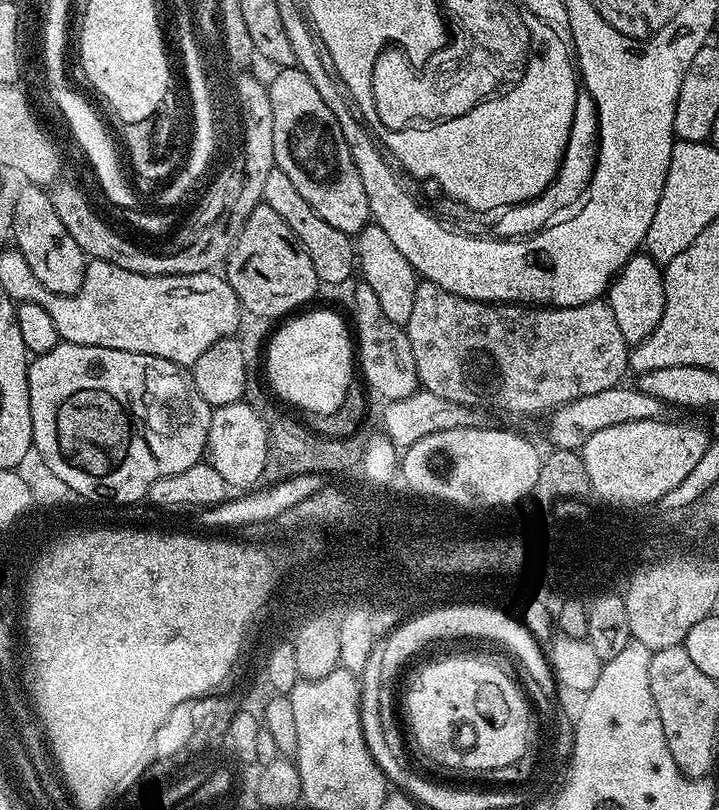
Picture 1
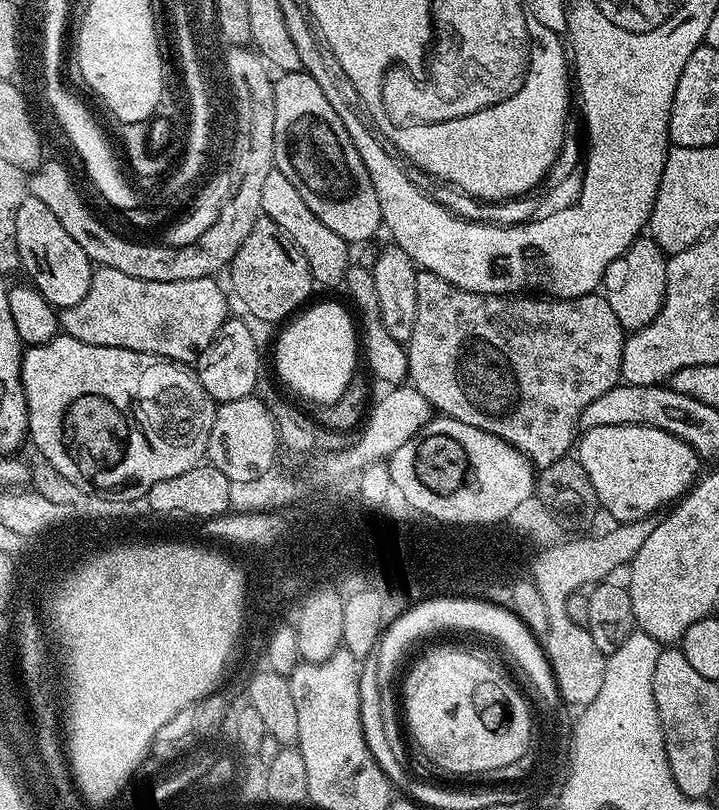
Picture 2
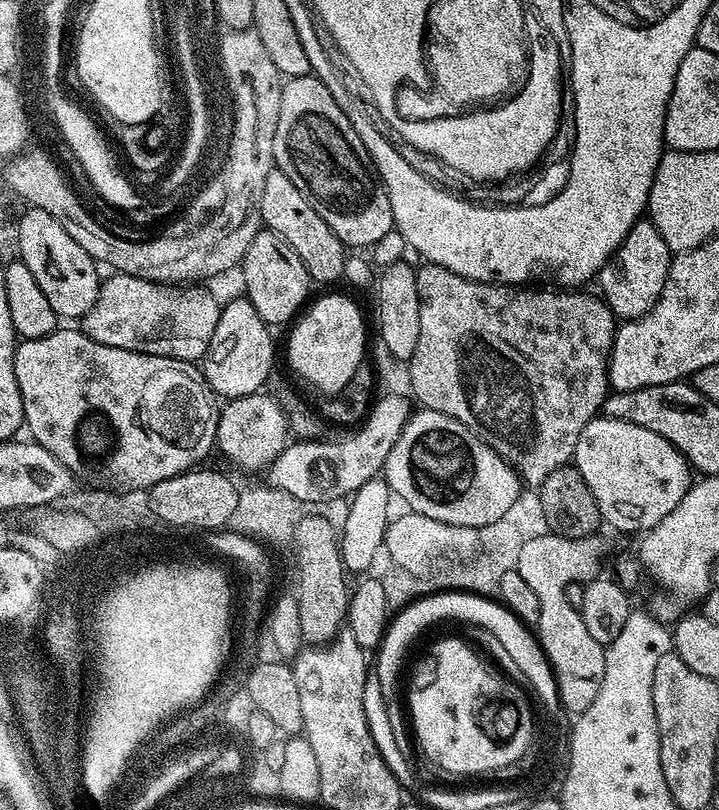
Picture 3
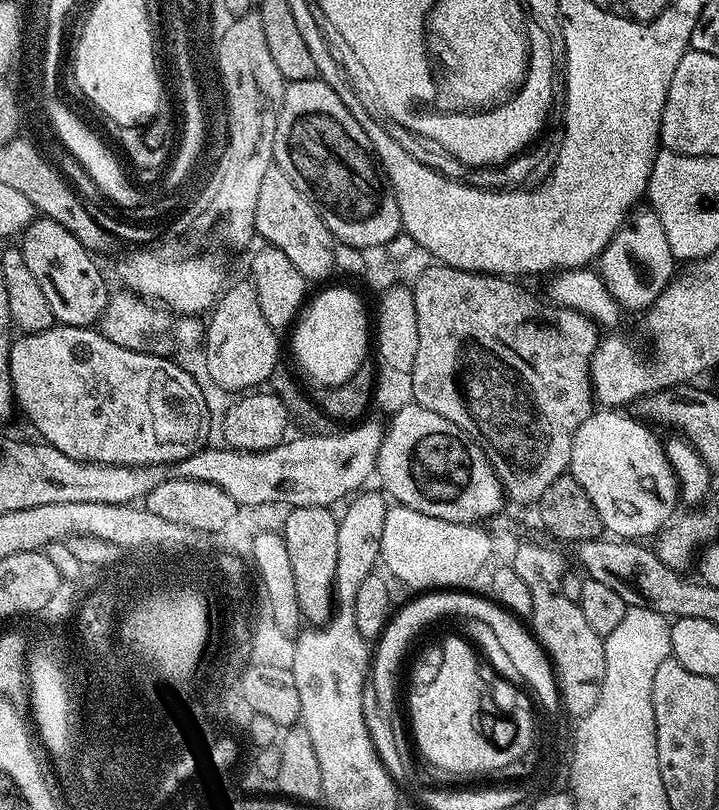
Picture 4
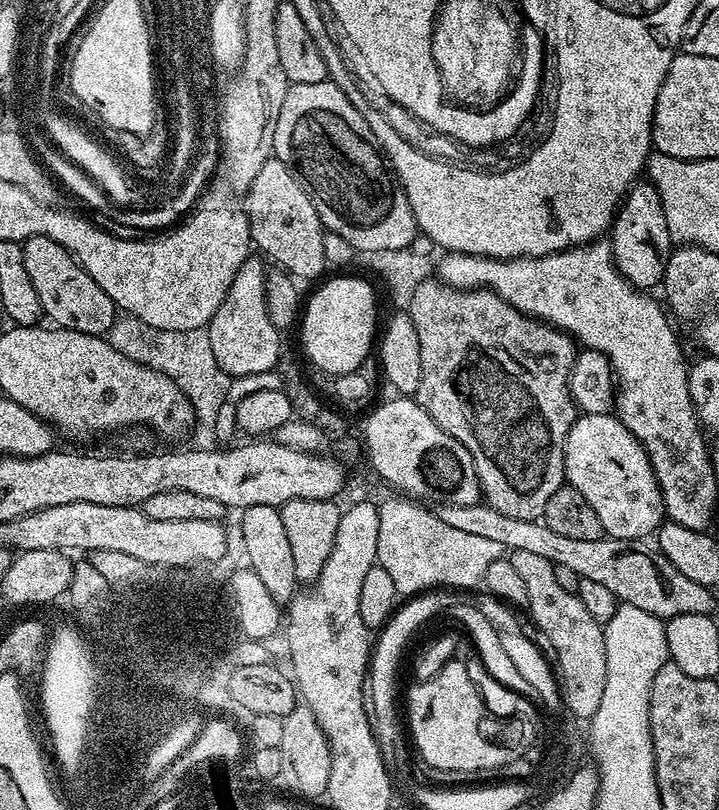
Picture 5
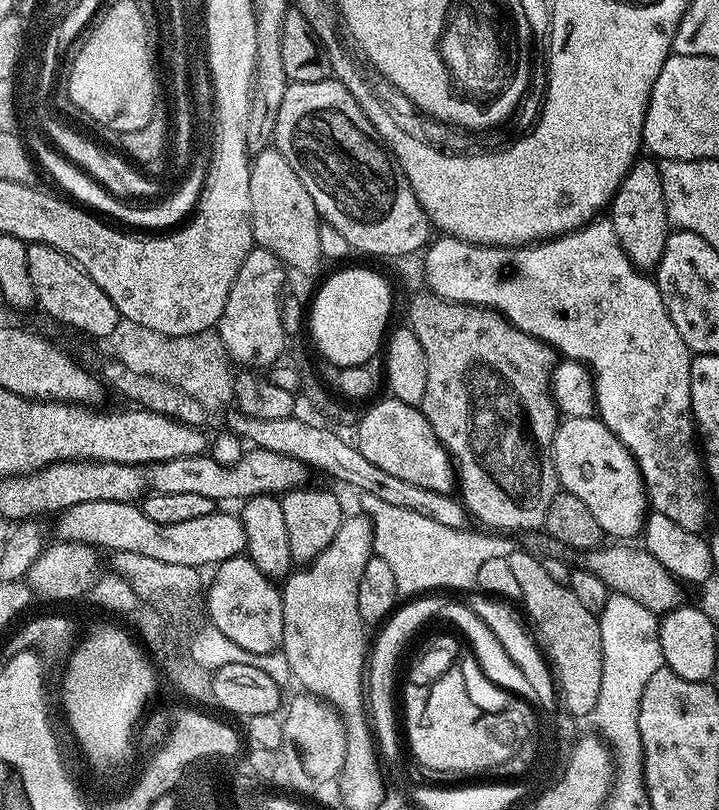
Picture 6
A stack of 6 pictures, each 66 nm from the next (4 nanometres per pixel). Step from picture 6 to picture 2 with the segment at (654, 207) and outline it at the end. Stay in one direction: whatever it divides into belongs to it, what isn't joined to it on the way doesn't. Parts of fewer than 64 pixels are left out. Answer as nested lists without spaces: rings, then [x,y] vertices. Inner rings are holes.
[[[642,234],[621,256],[614,258],[610,266],[606,266],[602,294],[606,302],[610,302],[610,310],[614,310],[620,325],[629,333],[650,326],[658,310],[662,310],[667,265],[668,256],[654,243],[651,236]]]

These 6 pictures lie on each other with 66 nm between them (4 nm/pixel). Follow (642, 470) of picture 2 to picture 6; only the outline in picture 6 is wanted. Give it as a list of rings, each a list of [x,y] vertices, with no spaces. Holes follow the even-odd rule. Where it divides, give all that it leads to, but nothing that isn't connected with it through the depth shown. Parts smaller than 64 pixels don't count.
[[[595,415],[569,416],[559,421],[552,443],[552,461],[559,487],[582,498],[582,503],[598,518],[605,537],[628,542],[633,539],[631,536],[643,533],[650,505],[636,459]]]

